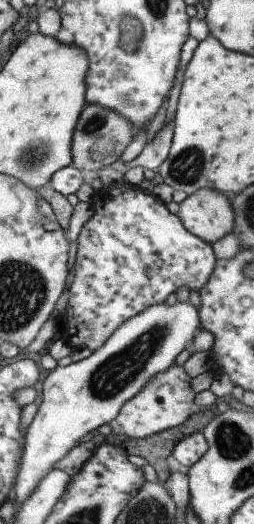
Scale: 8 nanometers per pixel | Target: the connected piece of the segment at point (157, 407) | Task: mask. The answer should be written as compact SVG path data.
M176 365L167 372L153 377L153 380L150 380L136 397L129 399L123 405L118 417L109 423L111 431L116 435L142 439L184 424L198 410L195 405L197 393L192 391L190 379L182 366L176 367Z

